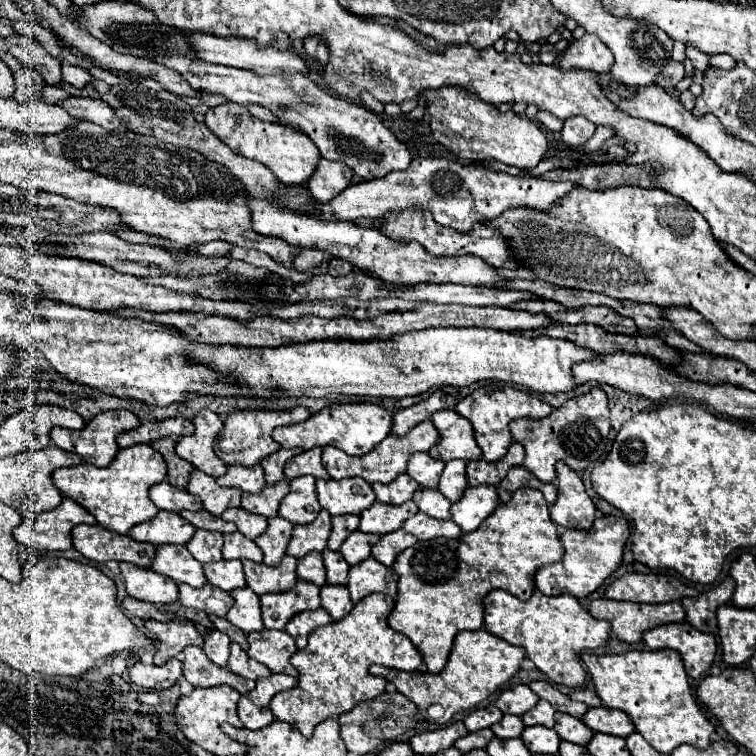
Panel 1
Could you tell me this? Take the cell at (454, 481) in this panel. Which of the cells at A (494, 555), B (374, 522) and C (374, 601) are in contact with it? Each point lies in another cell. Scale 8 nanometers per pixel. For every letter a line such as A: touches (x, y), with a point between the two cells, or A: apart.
A: apart
B: apart
C: apart

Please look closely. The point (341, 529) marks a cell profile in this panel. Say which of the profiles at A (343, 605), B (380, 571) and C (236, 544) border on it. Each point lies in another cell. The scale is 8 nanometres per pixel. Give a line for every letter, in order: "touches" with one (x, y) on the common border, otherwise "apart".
A: apart
B: apart
C: apart

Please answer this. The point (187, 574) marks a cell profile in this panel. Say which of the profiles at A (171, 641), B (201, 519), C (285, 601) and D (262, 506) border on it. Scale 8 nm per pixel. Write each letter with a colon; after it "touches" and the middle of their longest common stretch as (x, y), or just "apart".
A: apart
B: apart
C: apart
D: apart

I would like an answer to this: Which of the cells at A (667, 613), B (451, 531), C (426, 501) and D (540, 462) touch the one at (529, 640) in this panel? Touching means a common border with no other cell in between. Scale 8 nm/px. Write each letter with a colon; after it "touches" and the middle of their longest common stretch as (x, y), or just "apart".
A: touches (599, 619)
B: apart
C: apart
D: apart

